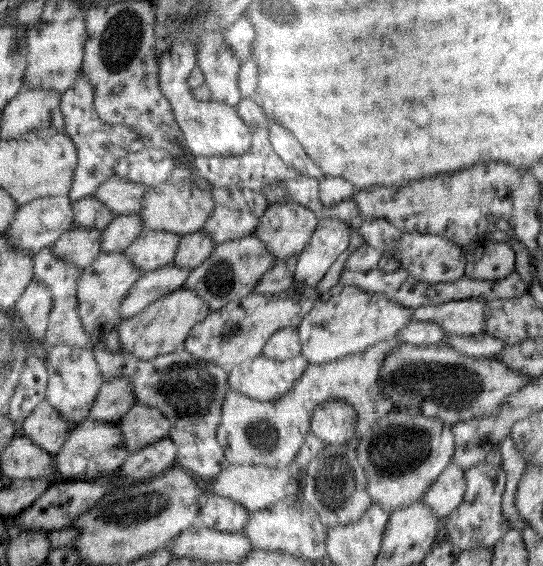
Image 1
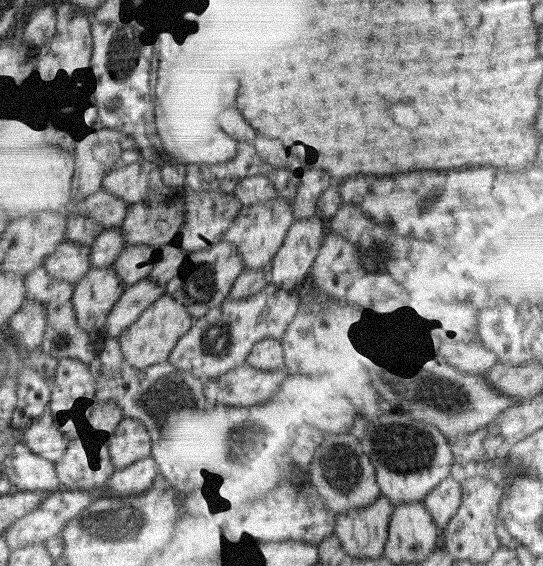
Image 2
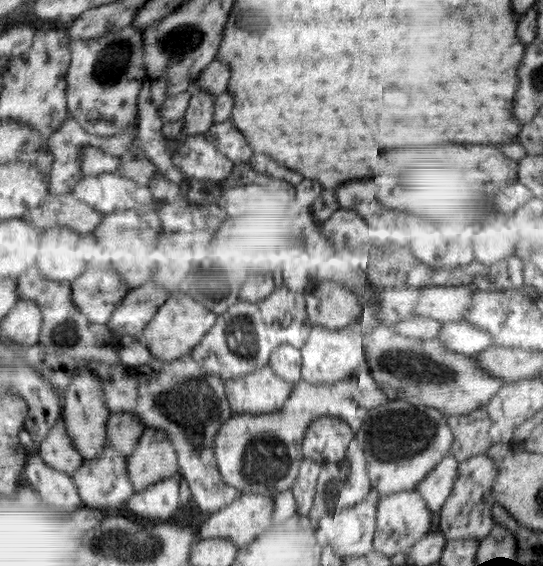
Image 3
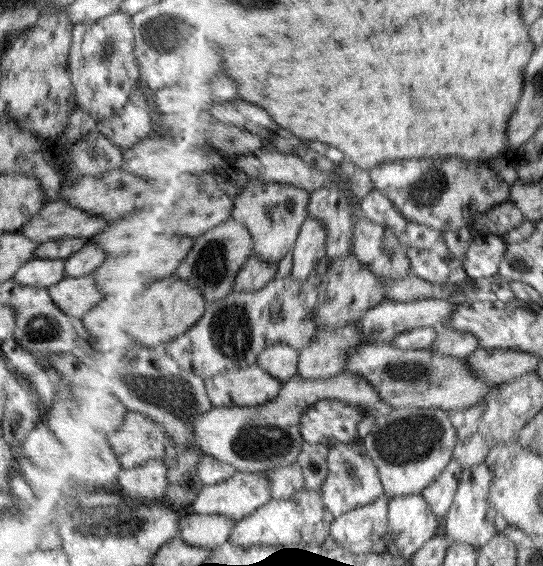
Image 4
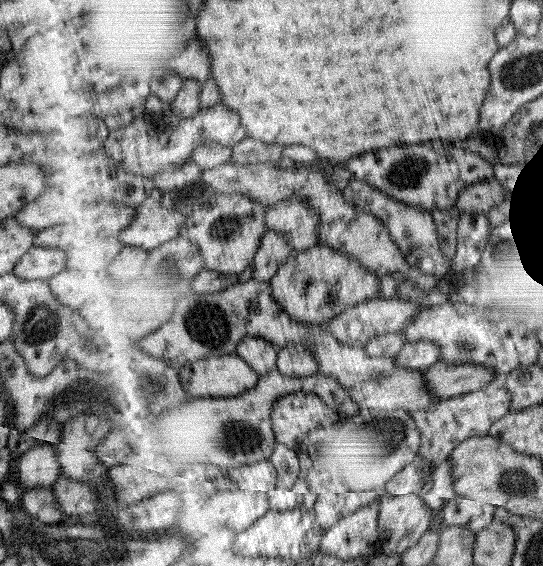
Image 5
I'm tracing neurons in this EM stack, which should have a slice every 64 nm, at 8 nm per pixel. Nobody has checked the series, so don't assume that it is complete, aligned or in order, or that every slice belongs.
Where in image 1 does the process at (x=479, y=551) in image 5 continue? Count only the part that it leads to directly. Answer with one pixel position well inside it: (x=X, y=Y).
(x=509, y=562)

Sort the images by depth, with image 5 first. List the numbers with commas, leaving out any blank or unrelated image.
5, 4, 3, 2, 1

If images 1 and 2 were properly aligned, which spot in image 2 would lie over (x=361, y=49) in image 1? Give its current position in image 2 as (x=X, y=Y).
(x=352, y=44)

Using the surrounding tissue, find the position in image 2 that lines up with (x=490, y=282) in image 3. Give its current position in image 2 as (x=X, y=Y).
(x=486, y=299)

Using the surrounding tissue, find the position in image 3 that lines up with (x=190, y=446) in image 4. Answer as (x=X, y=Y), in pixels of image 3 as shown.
(x=200, y=466)

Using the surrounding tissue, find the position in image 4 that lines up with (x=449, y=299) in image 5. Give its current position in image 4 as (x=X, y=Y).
(x=469, y=299)

